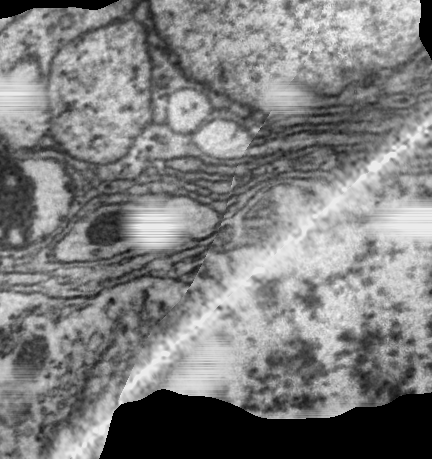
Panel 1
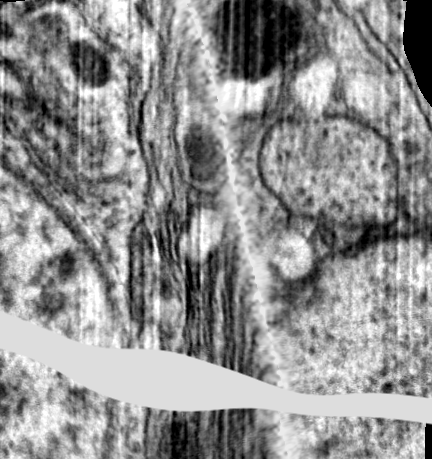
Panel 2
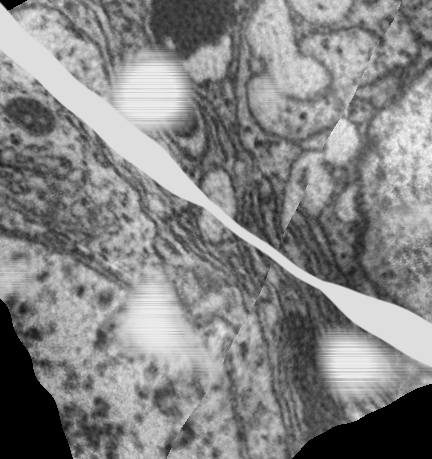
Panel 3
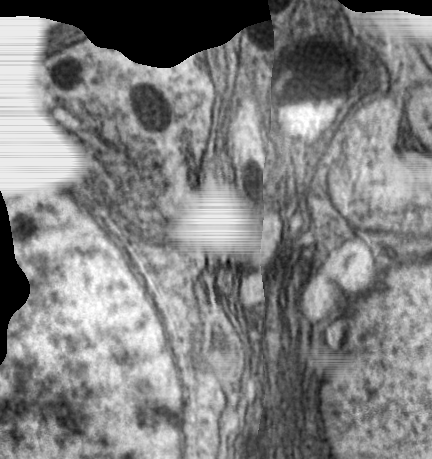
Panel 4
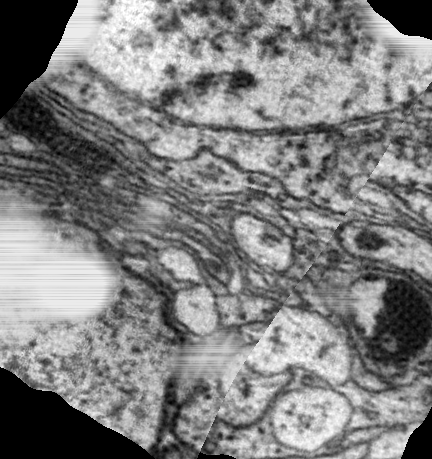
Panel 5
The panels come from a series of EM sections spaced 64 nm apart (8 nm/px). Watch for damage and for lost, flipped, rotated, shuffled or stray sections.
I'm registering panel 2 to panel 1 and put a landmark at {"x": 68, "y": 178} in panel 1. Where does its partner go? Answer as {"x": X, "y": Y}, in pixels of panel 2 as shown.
{"x": 252, "y": 118}

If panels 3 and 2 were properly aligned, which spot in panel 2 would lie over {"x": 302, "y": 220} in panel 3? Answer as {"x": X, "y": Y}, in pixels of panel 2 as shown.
{"x": 239, "y": 311}

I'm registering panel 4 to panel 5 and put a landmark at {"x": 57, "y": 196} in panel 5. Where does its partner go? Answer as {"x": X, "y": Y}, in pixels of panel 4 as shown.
{"x": 304, "y": 437}

